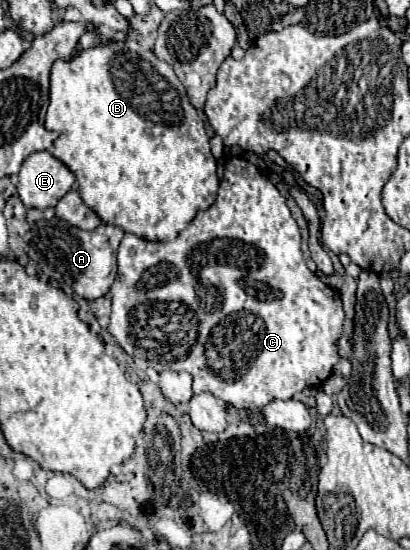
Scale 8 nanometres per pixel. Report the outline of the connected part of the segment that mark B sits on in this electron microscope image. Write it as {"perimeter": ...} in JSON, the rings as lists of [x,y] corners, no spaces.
{"perimeter":[[[111,42],[77,52],[69,62],[57,60],[51,70],[51,96],[45,120],[47,130],[59,132],[53,156],[61,160],[77,178],[83,202],[103,224],[119,226],[143,240],[173,240],[199,210],[217,200],[217,164],[209,148],[205,122],[187,100],[183,82],[167,62],[155,58],[139,42]]]}

